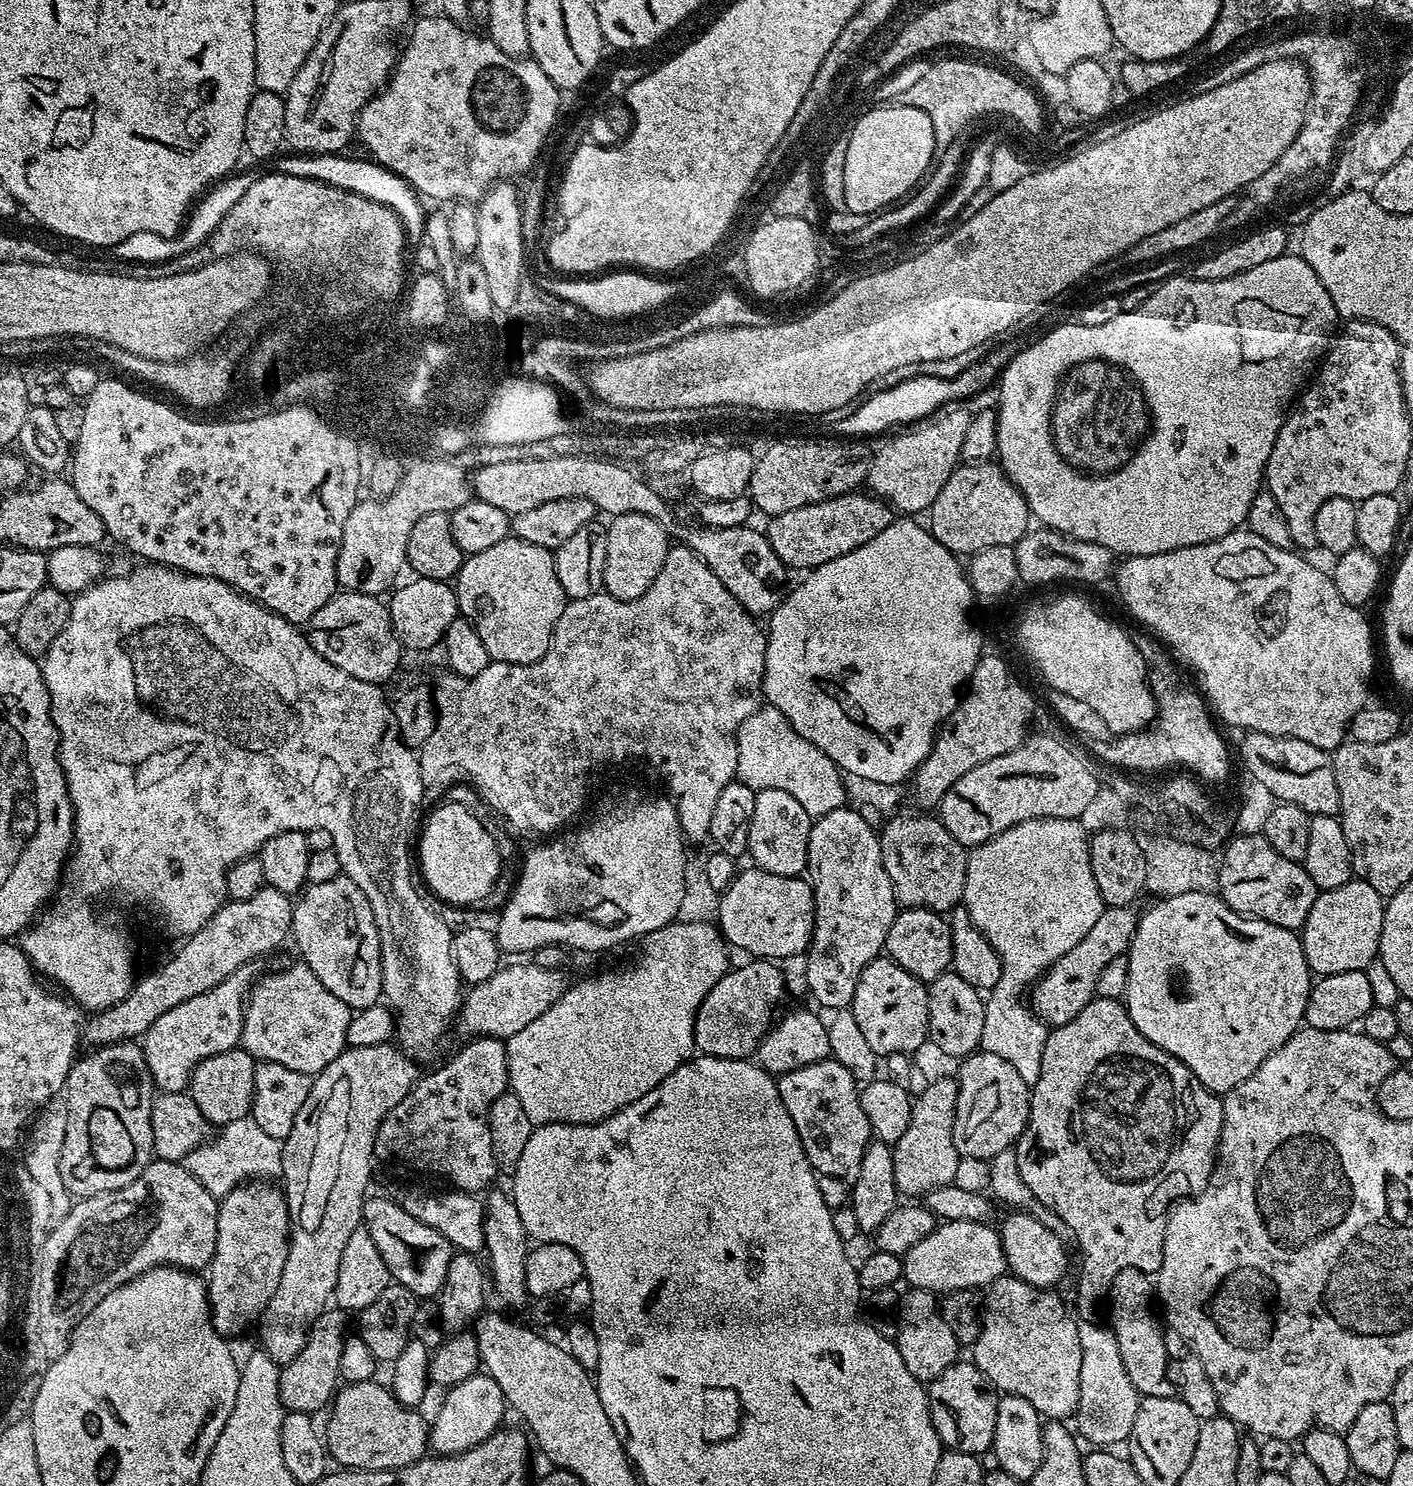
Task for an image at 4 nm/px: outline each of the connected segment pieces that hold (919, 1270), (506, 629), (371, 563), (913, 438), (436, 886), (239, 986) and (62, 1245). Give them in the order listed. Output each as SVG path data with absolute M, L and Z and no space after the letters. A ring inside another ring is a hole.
M945 1220L937 1223L934 1231L926 1234L920 1242L910 1246L902 1257L903 1283L908 1288L921 1288L933 1294L967 1288L980 1290L1005 1272L1000 1233L992 1224Z
M509 535L507 540L494 542L490 550L471 553L460 567L459 574L454 577L454 587L459 615L469 620L474 630L478 630L478 638L482 638L482 643L486 645L489 661L529 664L538 662L538 658L546 654L552 644L554 626L566 603L562 582L558 582L553 549L534 546L534 542Z
M455 458L418 464L410 473L402 474L402 482L398 482L394 494L383 499L364 498L357 502L354 510L350 510L350 518L346 518L342 546L338 550L336 583L343 591L383 597L397 583L396 575L405 571L406 546L414 522L418 522L422 514L451 514L458 510L458 506L466 506L466 502L473 500L469 469L464 469L459 463L461 461Z
M964 402L944 404L929 416L922 417L911 426L897 431L895 433L897 436L893 440L886 441L877 452L873 451L868 461L866 481L872 495L879 496L900 514L927 513L934 498L938 498L942 486L946 486L946 478L950 478L952 471L961 463L962 446L966 442L966 434L970 430L970 422L974 415L973 409L970 410L967 406L968 404Z
M443 802L428 816L428 821L424 824L424 833L420 836L420 864L418 860L418 868L424 871L424 880L432 887L432 892L436 896L444 899L443 903L448 906L472 906L468 904L479 905L490 894L490 890L496 885L496 879L500 876L500 855L498 854L498 846L494 846L494 838L490 838L490 834L486 834L486 830L482 826L482 822L478 822L478 818L474 818L474 814L470 814L470 810L466 810L466 806L454 804L451 802Z
M255 963L243 964L230 974L230 978L226 978L226 982L218 982L214 990L198 994L198 998L190 998L182 1002L182 1006L174 1006L174 1010L166 1010L166 1014L162 1014L162 1018L158 1018L158 1022L144 1032L142 1047L146 1066L152 1075L153 1085L160 1092L185 1091L189 1087L192 1071L206 1058L240 1044L244 1006L258 976L256 967Z
M153 1158L145 1166L144 1174L134 1182L130 1182L130 1186L122 1186L122 1190L110 1190L106 1194L77 1199L73 1203L72 1209L66 1214L66 1218L58 1220L43 1239L46 1241L47 1247L44 1248L41 1261L38 1262L35 1307L31 1311L29 1323L32 1335L37 1343L48 1352L48 1355L62 1358L62 1354L66 1354L72 1332L78 1326L78 1322L82 1322L82 1318L86 1318L86 1314L90 1314L90 1310L94 1310L94 1306L98 1306L98 1302L102 1302L102 1298L106 1298L106 1294L110 1294L118 1286L130 1282L135 1276L141 1276L150 1268L159 1266L171 1266L185 1270L207 1269L209 1262L214 1258L214 1246L218 1242L218 1200L217 1197L210 1194L210 1190L206 1190L206 1186L202 1186L202 1182L198 1182L198 1178L194 1178L194 1174L190 1174L190 1170L184 1168L183 1163ZM54 1282L64 1282L64 1300L54 1300Z

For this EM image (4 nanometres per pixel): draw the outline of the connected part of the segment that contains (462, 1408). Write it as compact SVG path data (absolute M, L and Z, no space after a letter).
M477 1374L466 1378L460 1384L447 1389L444 1401L436 1412L436 1421L430 1424L430 1448L436 1454L451 1454L464 1452L468 1448L492 1435L501 1427L506 1401L498 1382L487 1374Z

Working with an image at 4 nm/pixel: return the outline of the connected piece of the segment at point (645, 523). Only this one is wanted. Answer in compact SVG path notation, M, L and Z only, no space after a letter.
M622 514L611 517L606 527L606 566L604 567L603 591L609 592L619 600L642 598L646 590L658 578L658 570L662 570L662 562L666 562L666 554L670 547L668 531L654 518L646 518L646 514Z

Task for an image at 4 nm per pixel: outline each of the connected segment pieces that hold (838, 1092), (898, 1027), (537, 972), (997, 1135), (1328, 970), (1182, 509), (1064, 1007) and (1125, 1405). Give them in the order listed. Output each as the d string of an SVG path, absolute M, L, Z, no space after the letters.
M833 1058L819 1060L782 1074L776 1085L778 1094L782 1094L782 1106L786 1106L790 1118L794 1118L794 1130L798 1130L802 1150L813 1172L842 1178L851 1186L858 1178L862 1154L866 1154L866 1146L874 1137L862 1111L858 1081L850 1070Z
M887 955L877 956L862 970L850 1009L867 1045L880 1058L895 1052L913 1054L928 1039L928 985L902 970L902 966Z
M534 962L528 964L505 963L490 978L478 982L467 989L458 1013L458 1028L472 1038L494 1036L507 1041L509 1036L518 1034L525 1026L530 1026L534 1018L546 1014L558 998L570 986L570 980L563 976L560 968L543 968Z
M975 1051L959 1061L958 1075L955 1077L958 1086L958 1102L954 1114L954 1150L966 1158L982 1158L993 1160L1002 1150L1012 1148L1024 1134L1028 1126L1028 1105L1030 1103L1030 1086L1022 1082L1018 1070L1006 1062L1006 1058L998 1058L998 1054Z
M1355 878L1317 895L1302 929L1306 962L1317 977L1363 972L1377 959L1385 903L1385 897L1380 896L1374 886Z
M1285 254L1278 258L1270 258L1270 262L1262 262L1262 266L1254 266L1254 270L1246 270L1234 278L1198 280L1191 275L1188 276L1172 276L1165 284L1155 285L1151 289L1149 298L1138 310L1129 313L1120 311L1118 318L1110 318L1110 322L1104 323L1103 326L1082 326L1075 322L1069 322L1069 324L1060 324L1057 328L1050 329L1041 340L1034 341L1030 346L1029 344L1024 346L1019 354L1005 366L1004 371L999 376L1000 404L998 403L996 408L996 421L998 422L996 456L998 457L998 463L1004 469L1005 476L1026 498L1029 513L1035 519L1037 516L1043 527L1050 528L1054 532L1064 532L1067 536L1073 536L1079 540L1089 540L1098 546L1106 546L1113 554L1119 554L1121 557L1127 558L1130 556L1145 556L1146 554L1162 554L1186 546L1205 544L1211 540L1217 540L1220 536L1237 531L1245 523L1251 503L1254 502L1255 496L1262 490L1262 485L1265 483L1264 467L1270 458L1270 450L1274 450L1278 430L1282 430L1284 419L1288 417L1289 411L1305 383L1304 375L1308 371L1310 371L1309 373L1313 371L1314 365L1325 355L1326 349L1331 345L1334 333L1337 331L1338 313L1330 294L1326 294L1326 286L1322 286L1322 282L1318 282L1318 274L1314 274L1314 270L1299 254Z
M1132 906L1105 907L1104 913L1094 922L1094 927L1073 946L1066 950L1062 958L1058 958L1040 976L1030 989L1030 1007L1045 1024L1052 1028L1070 1022L1070 1018L1078 1018L1089 1002L1096 996L1098 974L1113 958L1125 955L1132 941L1136 923L1140 921L1140 912Z
M1077 1319L1078 1342L1082 1342L1082 1378L1080 1379L1080 1406L1074 1417L1074 1428L1081 1437L1092 1443L1092 1446L1123 1445L1127 1441L1130 1430L1134 1430L1134 1418L1138 1414L1141 1395L1134 1382L1130 1382L1130 1374L1126 1374L1126 1366L1122 1366L1122 1354L1118 1354L1118 1338L1114 1338L1111 1327L1095 1324L1092 1320Z

